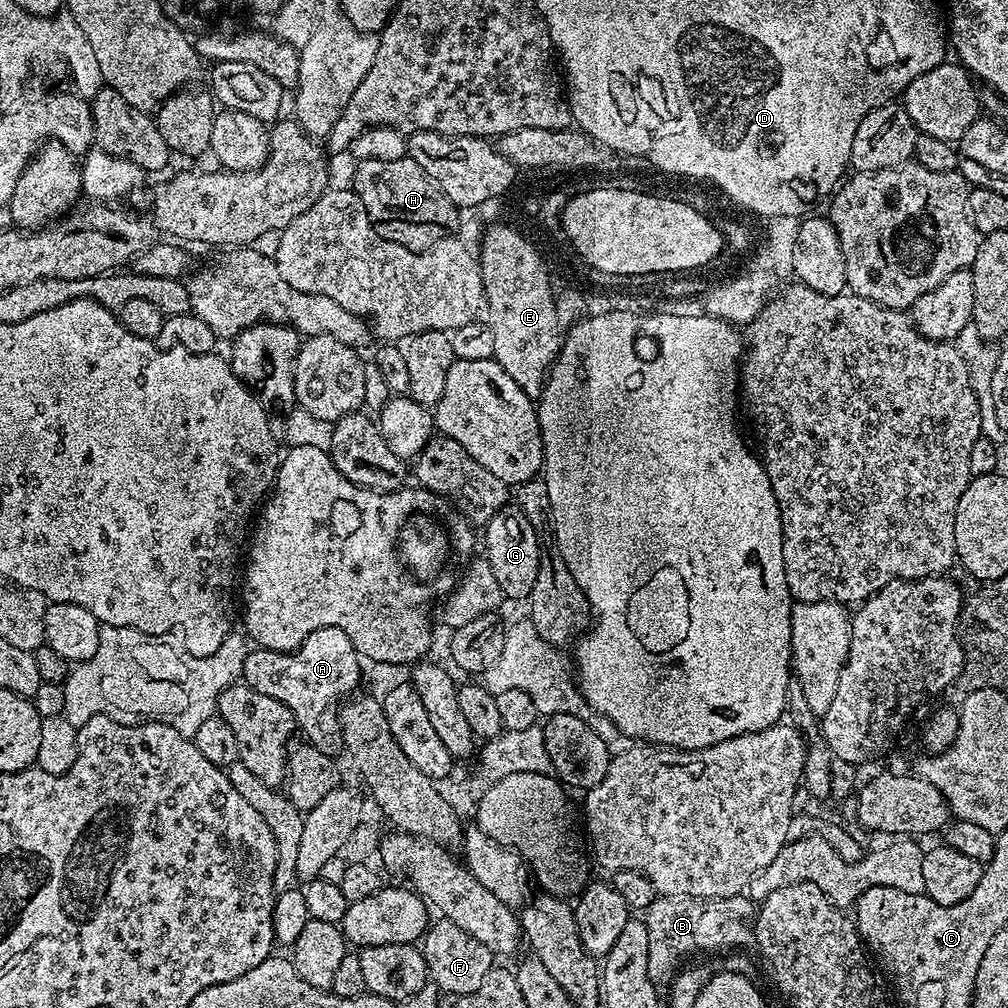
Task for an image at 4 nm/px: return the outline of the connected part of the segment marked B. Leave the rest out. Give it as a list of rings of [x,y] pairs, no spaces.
[[[741,894],[717,900],[695,900],[693,896],[657,895],[646,910],[648,925],[648,973],[650,982],[664,990],[699,952],[728,954],[754,936],[754,904]]]

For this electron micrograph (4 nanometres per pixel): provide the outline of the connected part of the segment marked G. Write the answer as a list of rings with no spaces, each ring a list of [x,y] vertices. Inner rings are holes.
[[[505,506],[483,525],[484,549],[482,555],[494,572],[501,593],[512,600],[527,601],[530,590],[534,590],[534,578],[538,578],[538,566],[542,555],[540,539],[536,537],[534,526],[530,526],[530,518],[522,514],[515,506]]]

